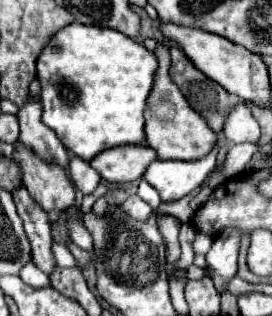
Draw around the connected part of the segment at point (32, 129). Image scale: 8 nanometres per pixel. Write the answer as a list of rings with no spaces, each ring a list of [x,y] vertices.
[[[28,97],[28,101],[18,109],[20,119],[20,141],[30,145],[36,155],[46,161],[54,161],[62,167],[68,165],[68,151],[56,137],[56,133],[42,123],[42,103],[38,97]]]

